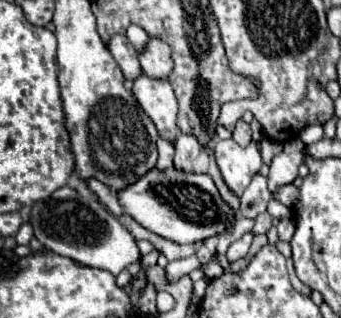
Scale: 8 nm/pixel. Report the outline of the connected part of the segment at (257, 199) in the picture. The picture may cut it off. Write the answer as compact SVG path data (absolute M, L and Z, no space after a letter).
M255 175L249 183L249 187L239 197L241 201L241 213L245 217L257 217L259 213L267 211L267 203L273 195L267 189L267 179L261 175Z

